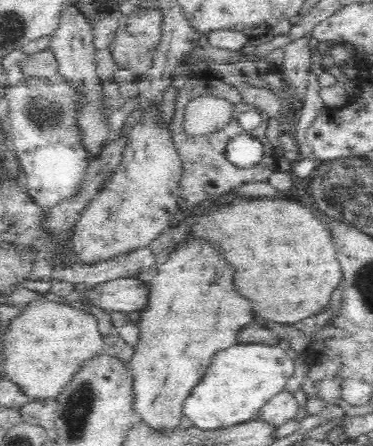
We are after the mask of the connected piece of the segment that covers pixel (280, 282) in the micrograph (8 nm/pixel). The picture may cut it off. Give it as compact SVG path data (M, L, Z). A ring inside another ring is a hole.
M239 200L229 204L213 206L211 212L203 214L189 230L187 236L193 240L207 242L213 250L221 252L221 258L233 268L233 284L237 292L253 302L255 316L269 318L285 326L293 325L307 316L317 314L329 304L335 286L341 280L341 268L337 262L335 246L327 228L321 226L322 217L289 200Z

